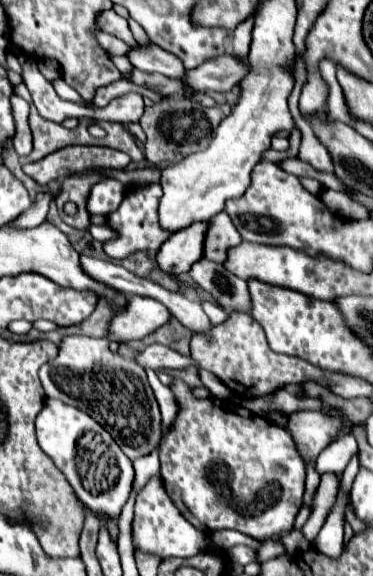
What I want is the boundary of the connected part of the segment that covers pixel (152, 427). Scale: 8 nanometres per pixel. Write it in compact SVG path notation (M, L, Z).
M108 334L104 338L88 336L66 336L60 344L58 356L40 368L42 388L48 398L58 398L64 404L76 406L90 414L96 422L116 438L122 452L134 460L138 456L150 454L162 438L162 418L156 398L146 384L146 372L134 360L126 360L120 354L110 352L108 340L116 336Z

